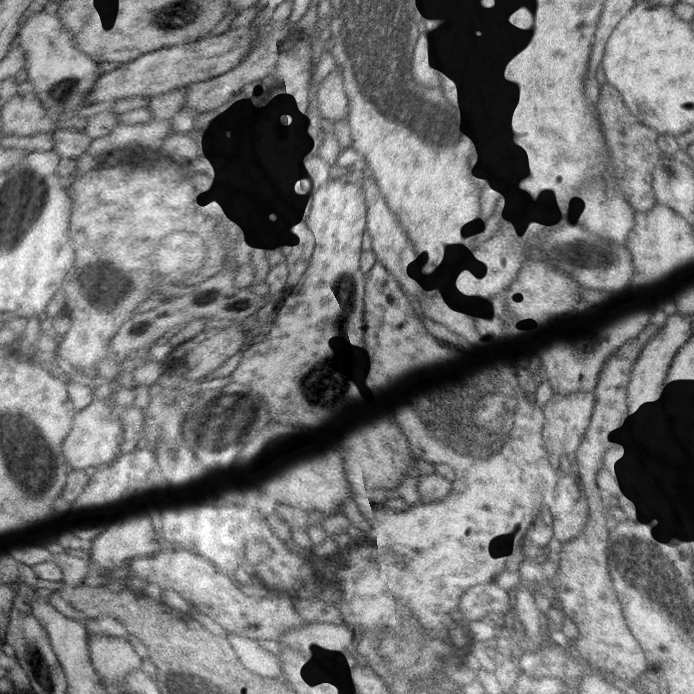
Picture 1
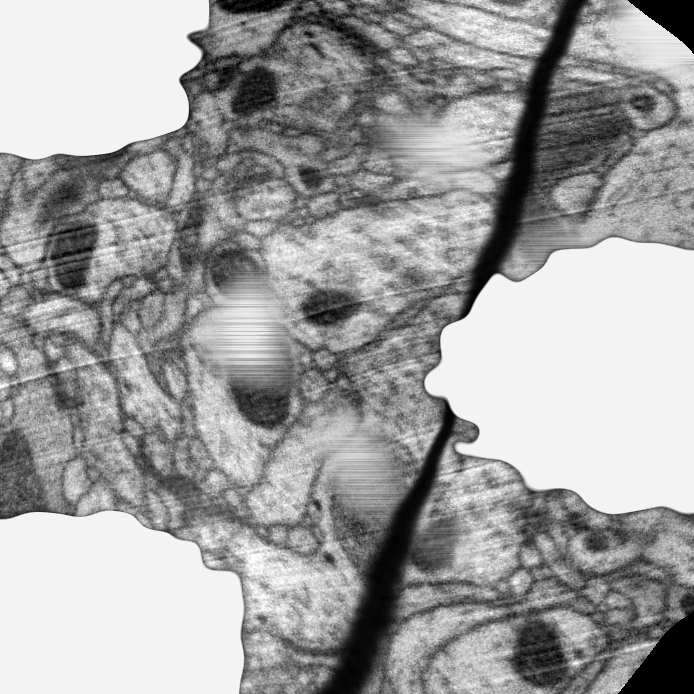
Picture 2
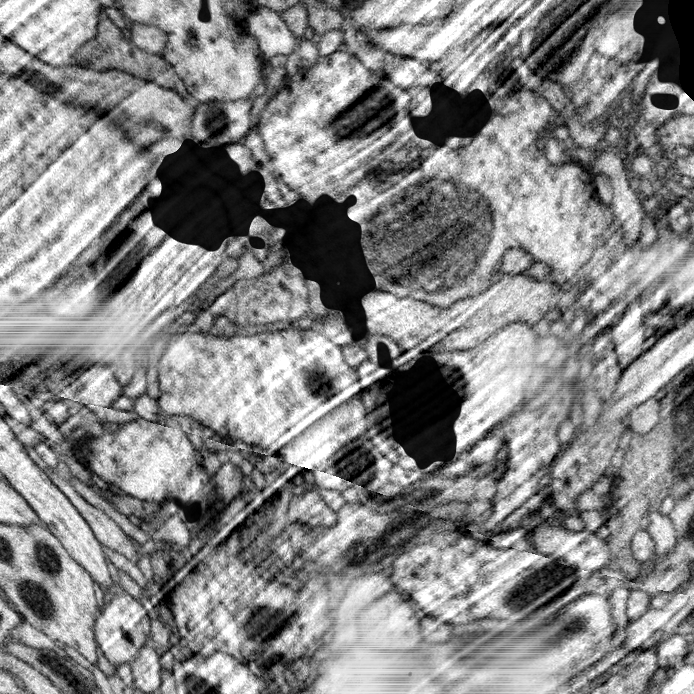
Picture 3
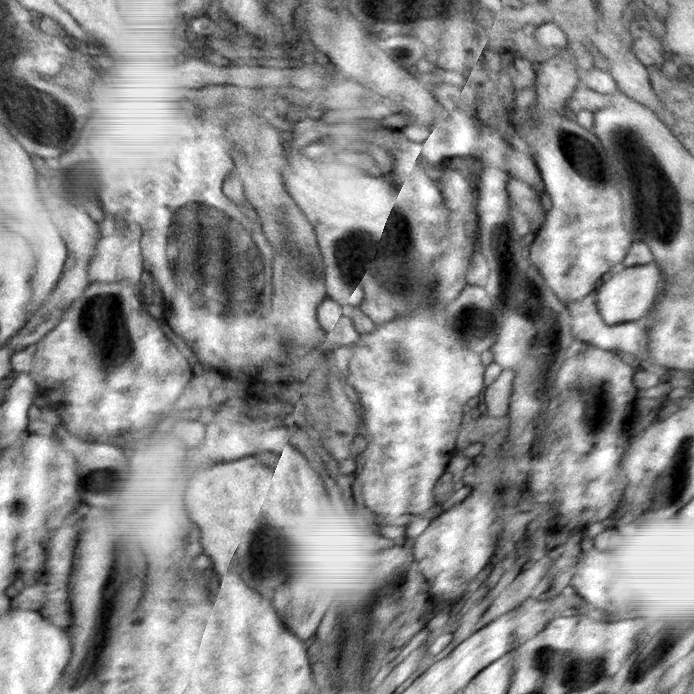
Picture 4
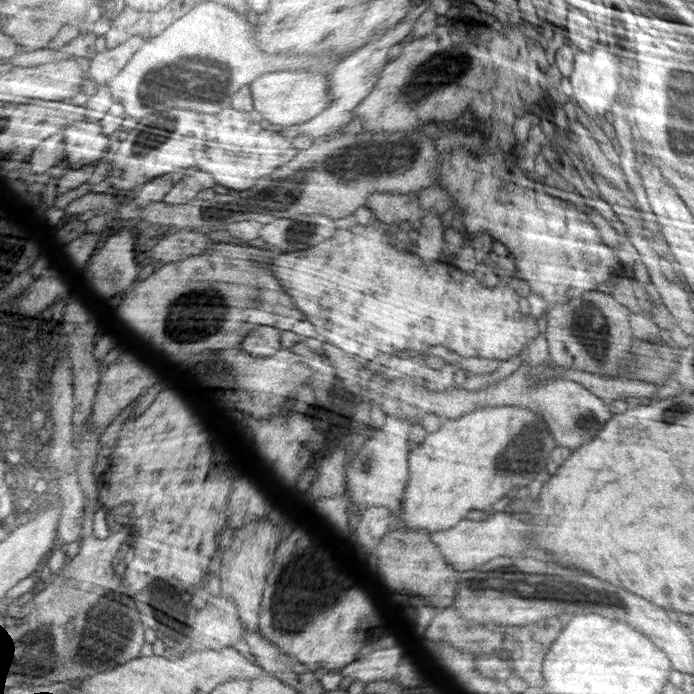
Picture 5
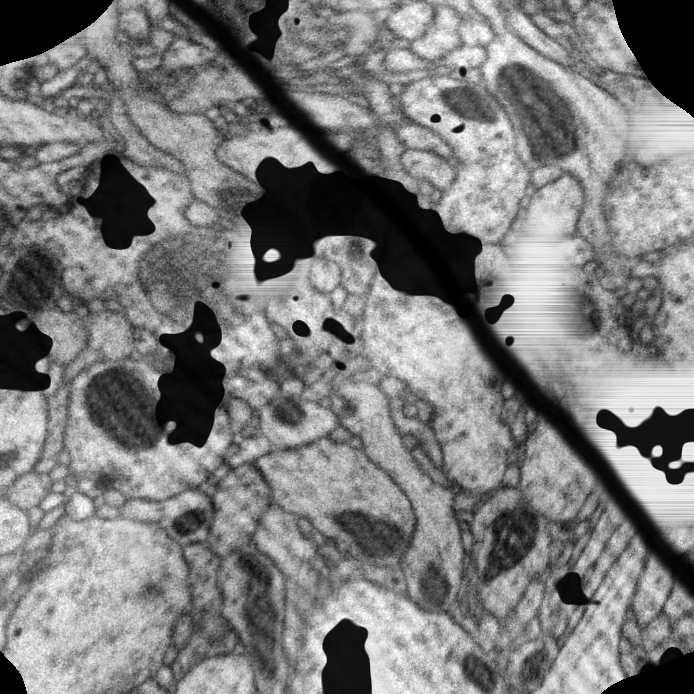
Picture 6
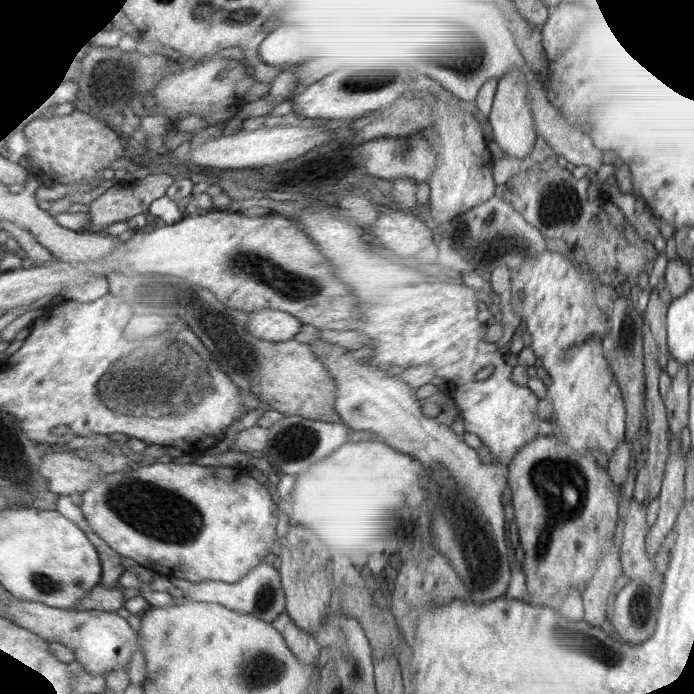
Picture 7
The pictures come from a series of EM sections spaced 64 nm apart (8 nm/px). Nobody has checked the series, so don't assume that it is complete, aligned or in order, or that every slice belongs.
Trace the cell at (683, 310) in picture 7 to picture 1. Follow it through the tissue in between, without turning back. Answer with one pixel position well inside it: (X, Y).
(60, 73)

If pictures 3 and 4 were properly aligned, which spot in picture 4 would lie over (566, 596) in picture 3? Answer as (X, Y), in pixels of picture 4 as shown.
(598, 146)

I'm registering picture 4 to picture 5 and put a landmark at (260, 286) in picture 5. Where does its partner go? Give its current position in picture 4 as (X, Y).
(408, 288)

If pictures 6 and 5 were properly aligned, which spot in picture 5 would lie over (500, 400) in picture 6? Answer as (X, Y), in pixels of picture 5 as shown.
(472, 281)

